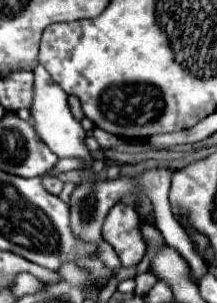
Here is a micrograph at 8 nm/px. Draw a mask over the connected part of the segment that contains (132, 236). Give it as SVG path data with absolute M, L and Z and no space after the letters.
M117 203L107 213L103 223L103 239L117 251L121 267L138 264L145 252L146 244L140 231L140 218L135 209Z

